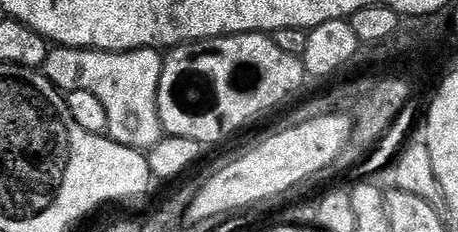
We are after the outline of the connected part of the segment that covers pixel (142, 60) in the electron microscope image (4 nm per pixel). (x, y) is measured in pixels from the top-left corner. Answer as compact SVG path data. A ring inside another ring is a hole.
M51 48L44 72L59 91L67 94L88 91L108 111L110 140L130 149L149 151L164 137L158 118L158 88L164 57L156 49L133 49L131 53L109 53L103 49Z

